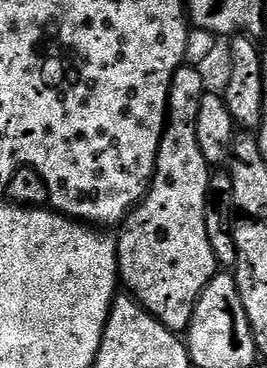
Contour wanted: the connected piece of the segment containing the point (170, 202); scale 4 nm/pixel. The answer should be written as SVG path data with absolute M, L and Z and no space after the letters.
M179 67L172 78L168 123L164 127L164 136L158 149L152 185L124 220L116 240L116 260L120 266L118 279L123 290L137 299L158 322L166 325L166 329L177 333L187 332L198 297L202 297L206 285L210 285L210 281L218 274L214 249L210 249L210 233L206 233L210 164L206 157L202 157L202 149L198 149L198 109L202 106L204 95L198 67Z

